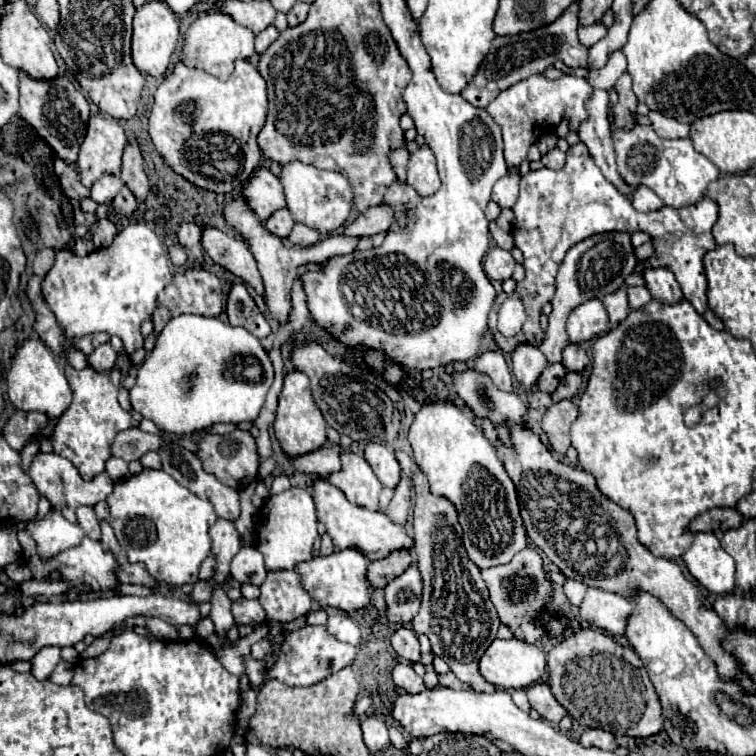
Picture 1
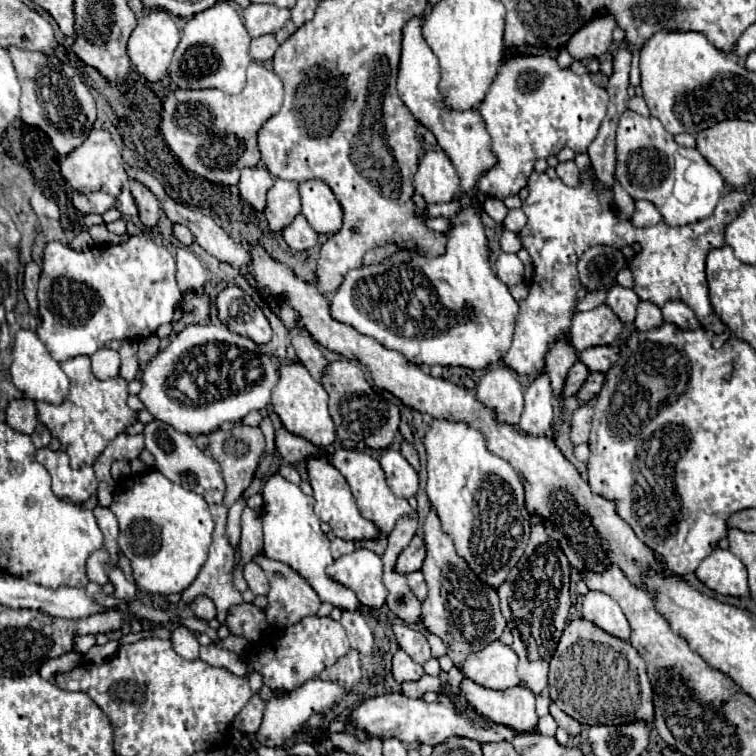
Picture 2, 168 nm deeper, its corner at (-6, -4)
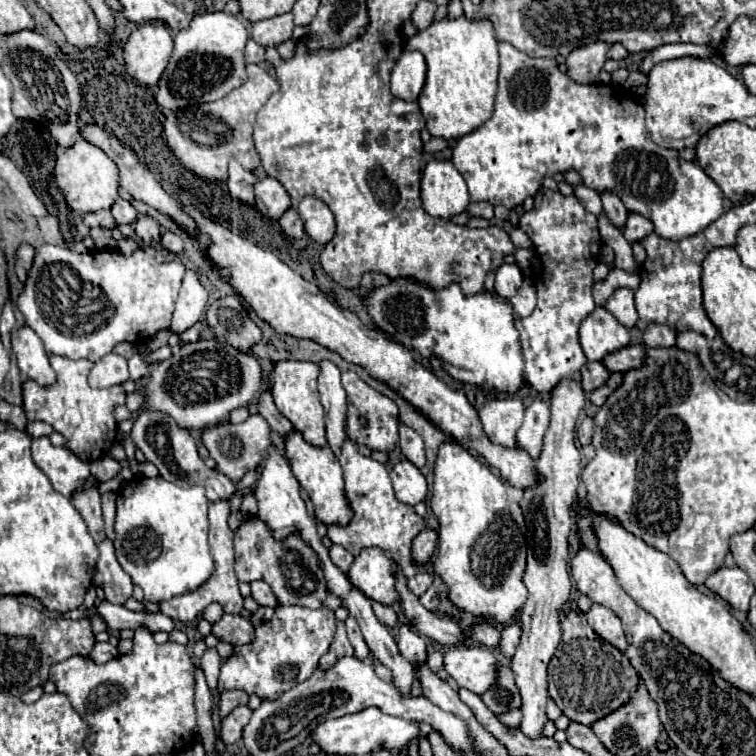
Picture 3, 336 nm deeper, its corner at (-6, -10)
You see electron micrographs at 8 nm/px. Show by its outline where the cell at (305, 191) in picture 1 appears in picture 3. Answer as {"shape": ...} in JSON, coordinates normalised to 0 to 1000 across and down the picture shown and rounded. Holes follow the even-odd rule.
{"shape":[[[403,259],[393,270],[396,286],[403,296],[403,307],[419,323],[433,323],[443,310],[443,286],[438,283],[435,272],[414,259]]]}

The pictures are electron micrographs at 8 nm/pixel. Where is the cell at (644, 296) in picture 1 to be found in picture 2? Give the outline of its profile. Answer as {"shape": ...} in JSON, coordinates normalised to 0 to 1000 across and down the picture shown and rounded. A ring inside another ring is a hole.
{"shape":[[[848,397],[843,405],[843,421],[840,421],[840,431],[843,437],[858,437],[858,434],[869,434],[869,429],[877,426],[874,418],[874,407],[858,397]]]}

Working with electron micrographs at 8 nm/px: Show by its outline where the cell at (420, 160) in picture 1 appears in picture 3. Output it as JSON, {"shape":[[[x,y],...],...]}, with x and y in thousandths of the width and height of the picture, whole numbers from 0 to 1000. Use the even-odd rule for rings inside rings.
{"shape":[[[573,212],[565,217],[557,238],[560,275],[578,288],[597,288],[620,272],[620,251],[615,235],[597,214]]]}

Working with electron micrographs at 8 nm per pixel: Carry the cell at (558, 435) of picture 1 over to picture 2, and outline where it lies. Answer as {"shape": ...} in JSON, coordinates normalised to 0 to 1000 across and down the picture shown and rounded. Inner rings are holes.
{"shape":[[[766,537],[758,545],[758,550],[755,550],[755,571],[753,571],[753,582],[755,582],[758,590],[776,585],[779,569],[782,569],[782,550],[784,550],[782,537]]]}

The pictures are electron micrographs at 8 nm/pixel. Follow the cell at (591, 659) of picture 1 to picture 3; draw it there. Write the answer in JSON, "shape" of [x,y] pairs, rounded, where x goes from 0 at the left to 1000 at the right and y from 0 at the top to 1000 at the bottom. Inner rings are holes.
{"shape":[[[758,807],[750,810],[742,820],[742,836],[745,836],[742,852],[737,854],[737,862],[726,876],[726,921],[745,939],[745,944],[753,947],[758,955],[782,960],[790,950],[808,944],[835,923],[837,913],[843,910],[845,892],[837,886],[835,876],[827,870],[824,862],[819,862],[813,854],[808,854],[806,849],[800,849],[784,836],[771,810],[758,810]]]}

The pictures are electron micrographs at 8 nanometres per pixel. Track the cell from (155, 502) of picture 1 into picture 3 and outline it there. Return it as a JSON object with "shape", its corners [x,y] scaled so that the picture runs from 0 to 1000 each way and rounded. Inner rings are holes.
{"shape":[[[179,630],[173,638],[165,640],[155,653],[155,685],[152,685],[152,735],[160,751],[173,762],[179,775],[187,775],[192,783],[192,796],[216,796],[229,788],[258,783],[269,775],[279,759],[284,757],[282,738],[276,733],[276,659],[271,656],[269,643],[234,643],[229,638],[194,630]]]}

